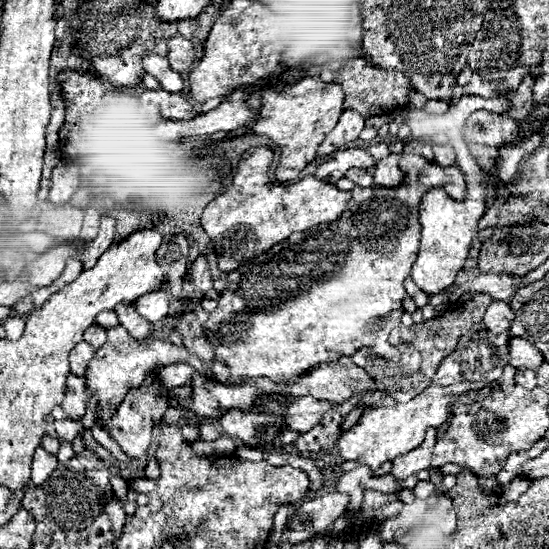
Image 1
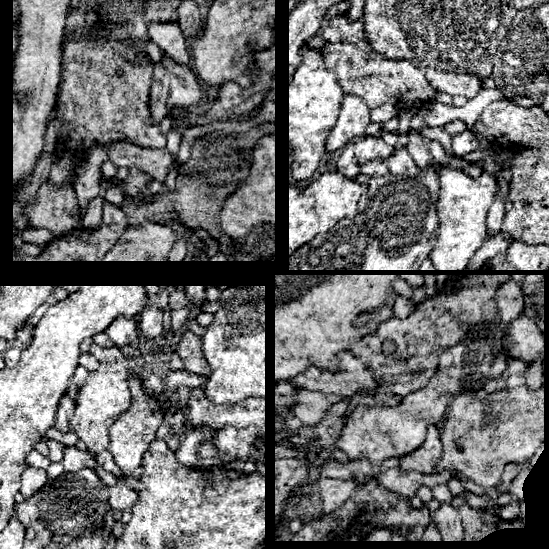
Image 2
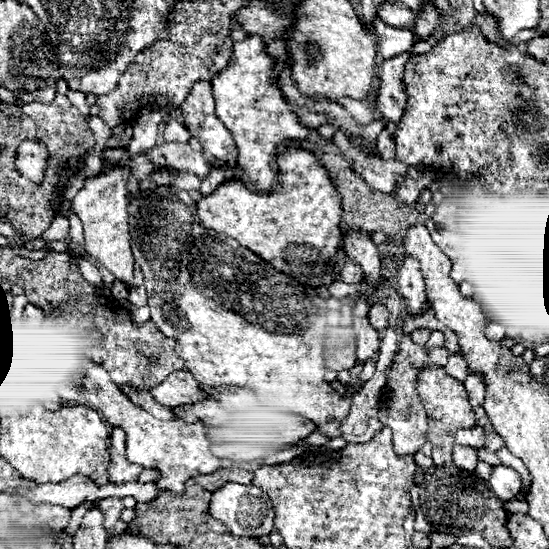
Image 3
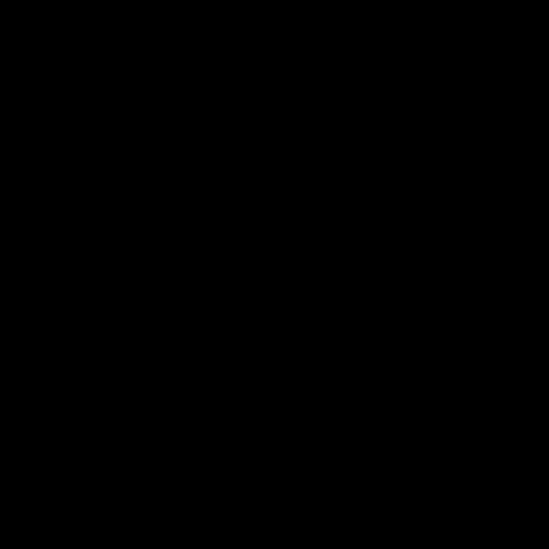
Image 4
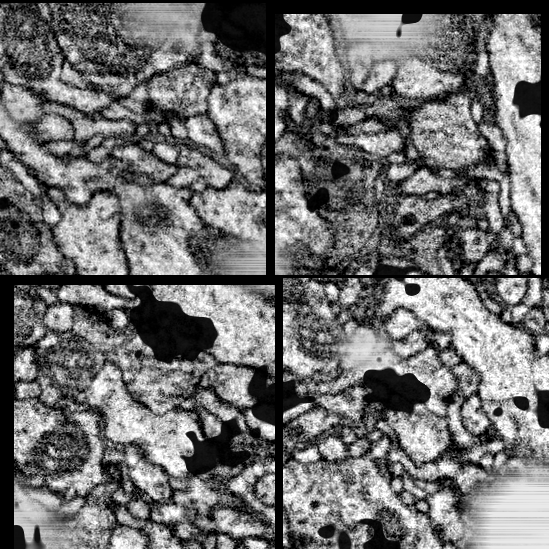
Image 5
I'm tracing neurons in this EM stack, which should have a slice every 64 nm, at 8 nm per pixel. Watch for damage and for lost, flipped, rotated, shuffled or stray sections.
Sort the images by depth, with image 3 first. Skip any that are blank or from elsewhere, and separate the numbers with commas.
3, 2, 1, 5

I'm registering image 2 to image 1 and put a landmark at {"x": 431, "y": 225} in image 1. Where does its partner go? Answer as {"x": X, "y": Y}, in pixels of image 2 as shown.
{"x": 449, "y": 205}

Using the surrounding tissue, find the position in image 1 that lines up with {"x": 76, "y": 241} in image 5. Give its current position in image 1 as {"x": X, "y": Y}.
{"x": 462, "y": 243}

